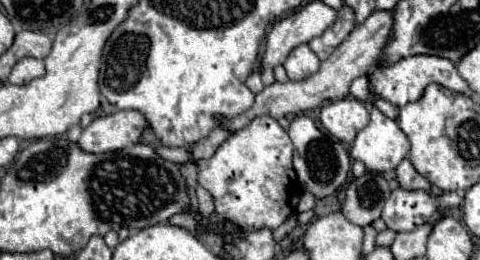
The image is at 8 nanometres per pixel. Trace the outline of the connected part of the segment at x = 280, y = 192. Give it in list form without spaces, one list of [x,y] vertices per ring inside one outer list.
[[[260,115],[248,127],[232,133],[210,159],[198,161],[198,183],[214,197],[220,219],[228,219],[242,229],[276,229],[294,213],[302,193],[292,167],[292,151],[292,141],[288,133],[278,125],[278,121],[270,115]]]

